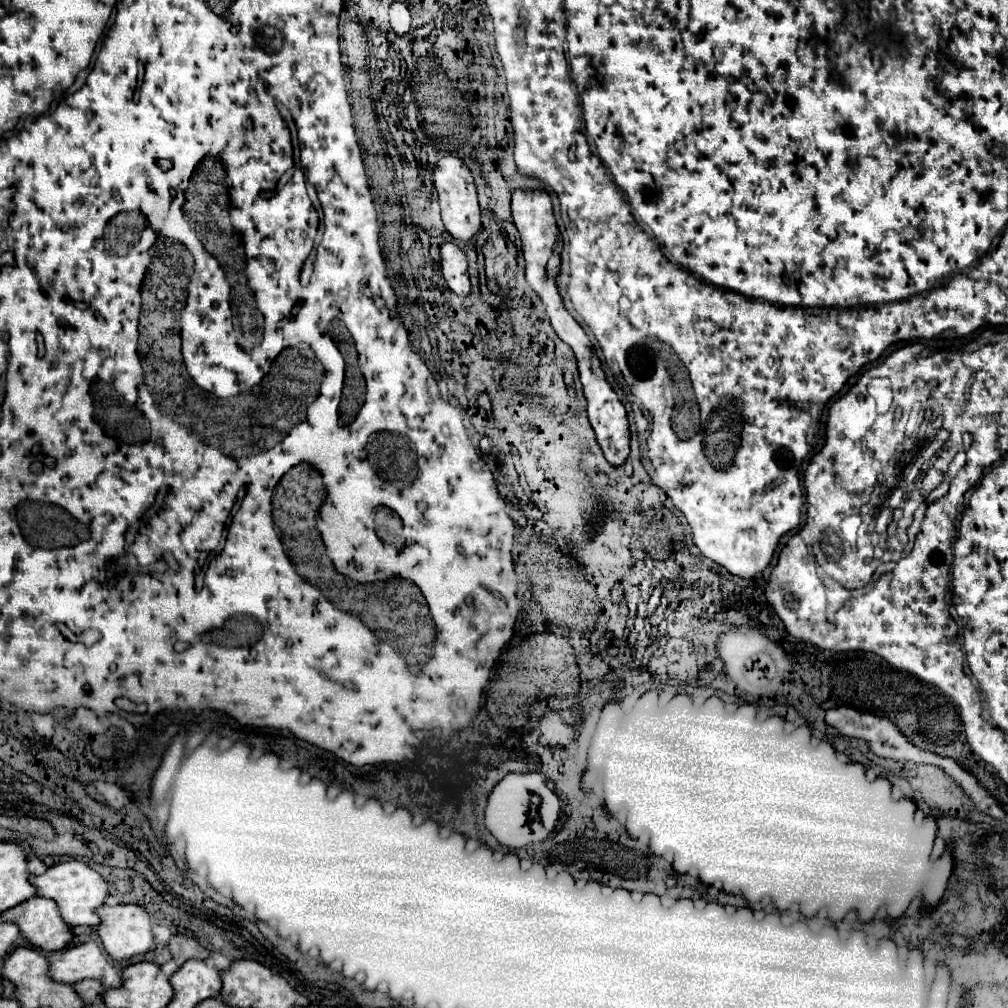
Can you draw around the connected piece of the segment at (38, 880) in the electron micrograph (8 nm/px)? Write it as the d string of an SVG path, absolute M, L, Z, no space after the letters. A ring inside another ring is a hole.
M76 859L64 861L64 863L58 863L54 867L48 867L46 873L42 873L38 877L30 877L30 881L38 889L38 895L56 899L60 913L64 915L64 919L68 923L72 923L72 927L76 927L76 925L90 925L90 927L100 925L100 917L98 917L96 909L102 907L106 897L110 895L110 885L102 879L100 873L96 873L86 863L76 861Z

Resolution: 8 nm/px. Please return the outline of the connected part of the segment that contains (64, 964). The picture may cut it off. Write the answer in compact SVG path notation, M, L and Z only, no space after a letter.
M96 941L68 947L52 961L52 979L60 983L76 983L82 979L100 979L104 987L120 987L122 973Z

